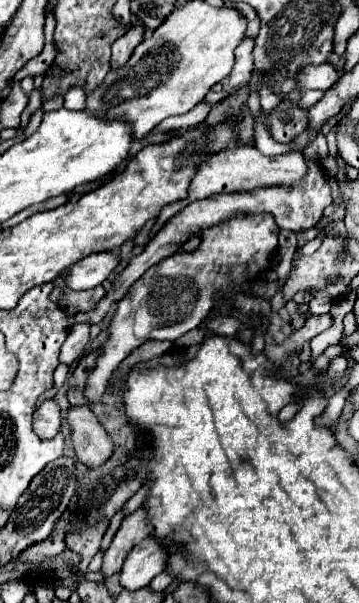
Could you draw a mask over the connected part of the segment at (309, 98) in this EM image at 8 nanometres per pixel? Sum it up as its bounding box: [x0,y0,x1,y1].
[298,91,322,109]

